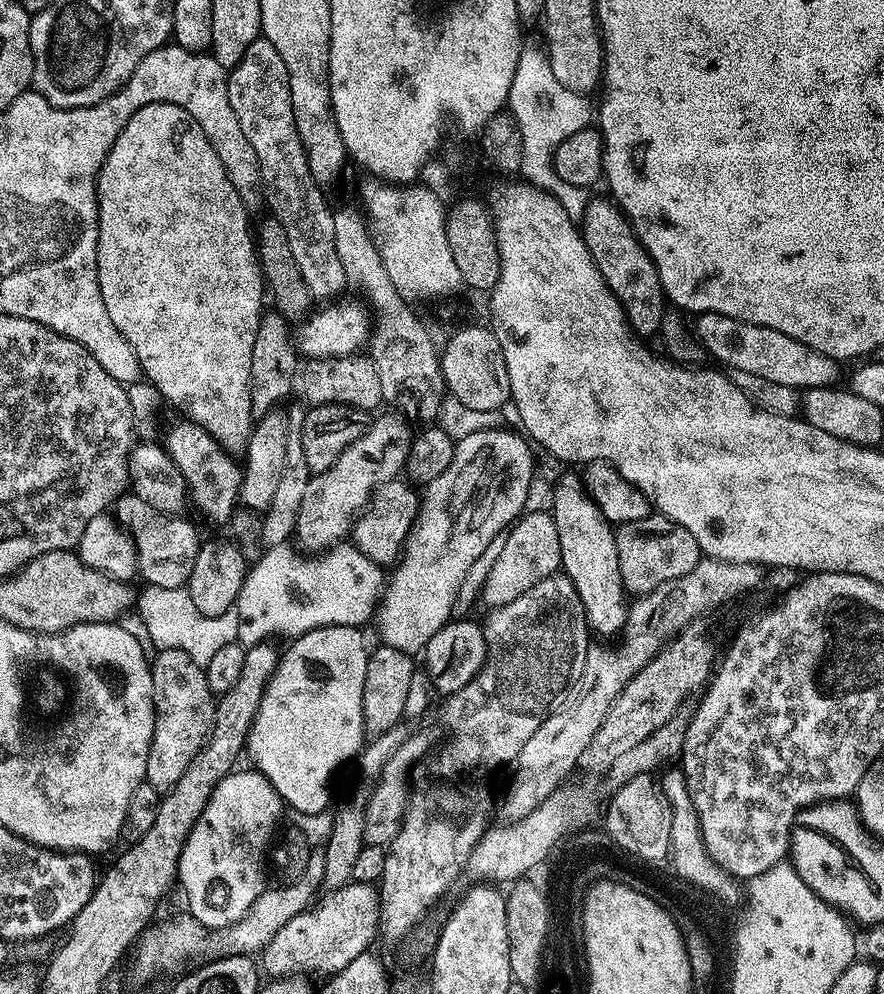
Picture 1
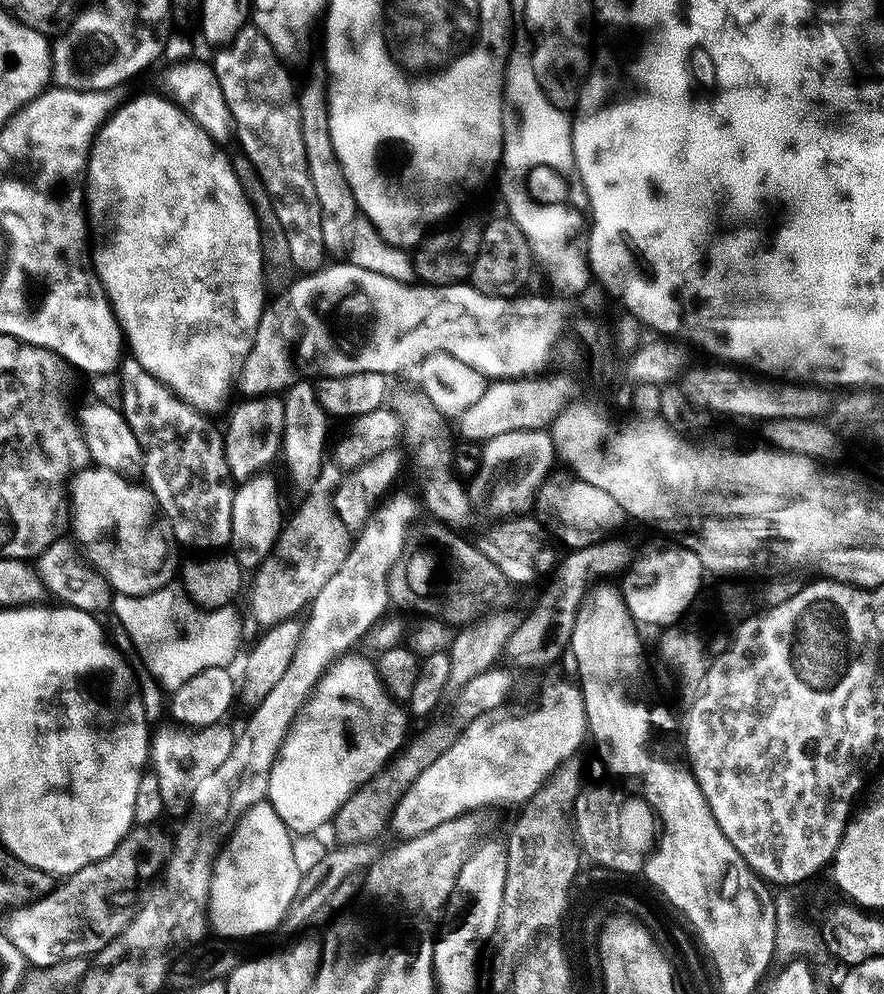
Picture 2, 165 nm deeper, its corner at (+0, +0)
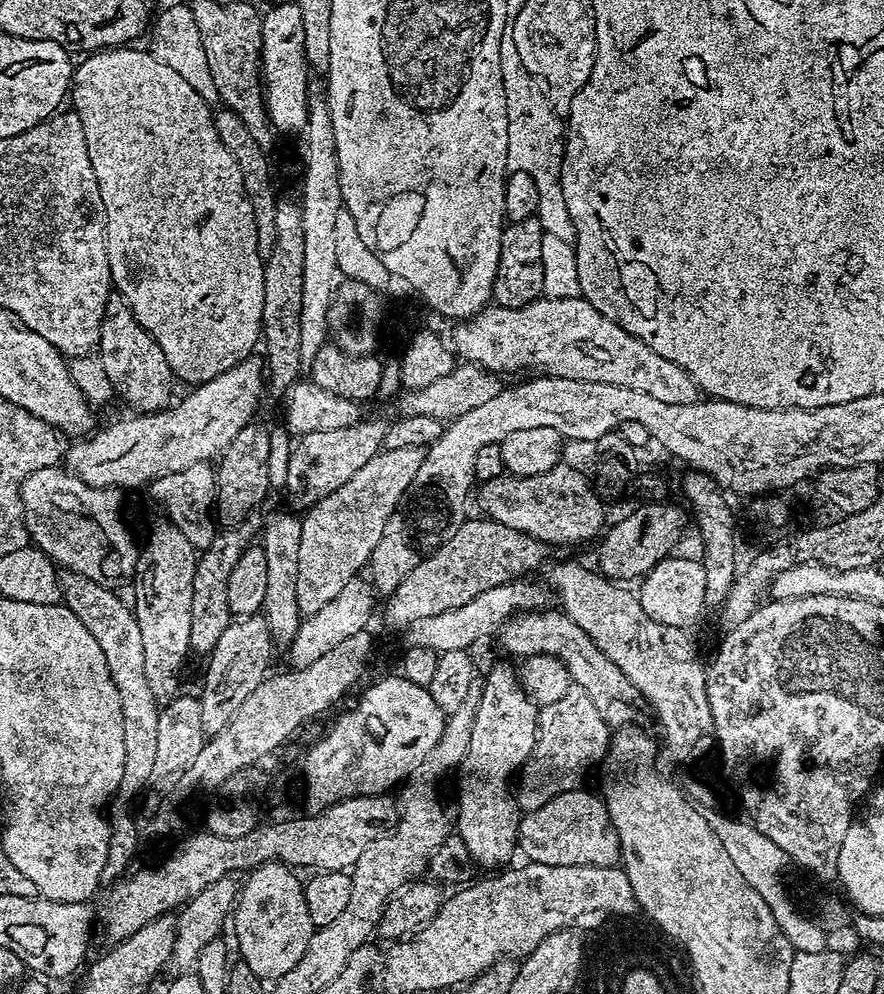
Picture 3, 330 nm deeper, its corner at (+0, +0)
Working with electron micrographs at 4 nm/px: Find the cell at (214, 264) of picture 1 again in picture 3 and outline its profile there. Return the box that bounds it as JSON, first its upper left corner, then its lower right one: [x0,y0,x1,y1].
[70,46,264,386]

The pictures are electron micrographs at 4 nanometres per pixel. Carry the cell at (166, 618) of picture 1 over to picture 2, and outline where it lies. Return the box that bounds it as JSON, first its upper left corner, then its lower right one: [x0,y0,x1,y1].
[110,582,242,690]

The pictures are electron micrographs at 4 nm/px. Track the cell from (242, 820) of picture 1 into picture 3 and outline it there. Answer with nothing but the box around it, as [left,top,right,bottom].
[234,864,314,978]

